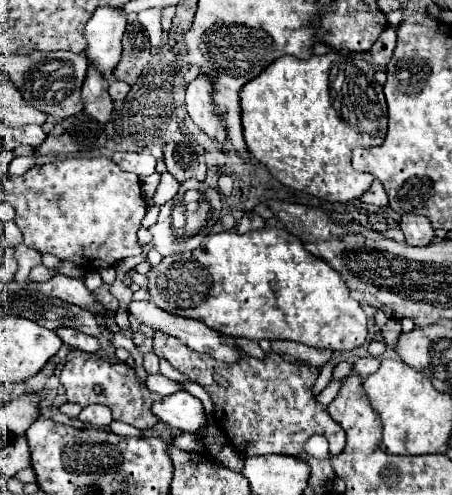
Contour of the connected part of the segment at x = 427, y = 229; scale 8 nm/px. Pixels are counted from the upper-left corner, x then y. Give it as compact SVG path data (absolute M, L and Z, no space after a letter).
M403 215L399 227L403 229L409 245L421 247L421 245L429 245L433 241L431 221L423 215Z

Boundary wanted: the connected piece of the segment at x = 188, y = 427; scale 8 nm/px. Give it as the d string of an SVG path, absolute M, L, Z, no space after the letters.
M177 391L165 397L163 401L155 403L153 413L169 427L193 435L199 435L199 431L205 427L207 421L201 401L189 395L187 391Z

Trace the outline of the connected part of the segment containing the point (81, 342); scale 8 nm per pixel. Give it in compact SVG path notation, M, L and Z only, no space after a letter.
M65 327L65 329L57 329L55 333L61 337L63 343L67 343L67 345L71 345L71 347L77 347L77 349L87 351L87 353L99 351L99 341L97 341L95 337L89 337L89 335L81 333L81 331L77 331L77 329Z

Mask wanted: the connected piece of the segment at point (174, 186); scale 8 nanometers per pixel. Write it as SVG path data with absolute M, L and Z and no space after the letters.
M164 172L161 175L161 183L159 183L159 187L157 187L157 191L155 191L153 199L151 199L151 205L157 205L157 207L165 205L177 193L177 189L179 189L177 179L173 179L169 172Z

